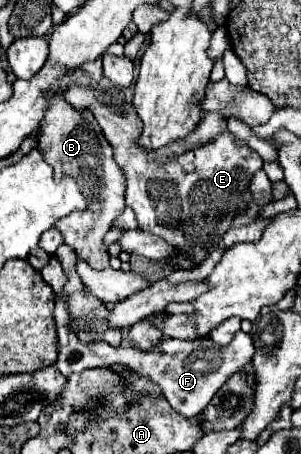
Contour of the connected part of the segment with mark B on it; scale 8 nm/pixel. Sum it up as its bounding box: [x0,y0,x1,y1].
[38,59,126,269]

